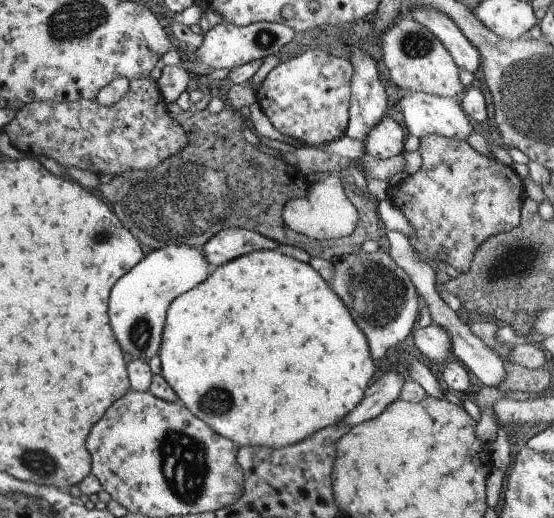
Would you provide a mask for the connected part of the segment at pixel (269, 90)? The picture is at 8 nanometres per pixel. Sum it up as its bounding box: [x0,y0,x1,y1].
[254,46,351,145]

